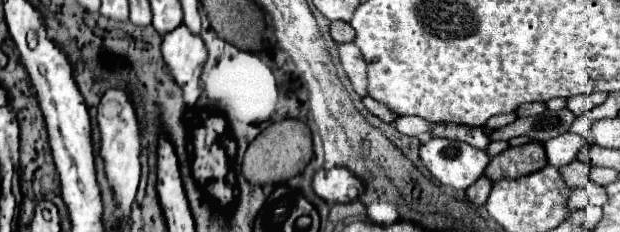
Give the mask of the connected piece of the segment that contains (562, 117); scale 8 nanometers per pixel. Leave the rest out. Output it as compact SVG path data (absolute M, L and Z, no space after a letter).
M568 108L558 110L558 112L546 110L540 116L518 118L516 122L512 122L512 124L500 128L500 130L494 130L490 140L510 140L514 136L526 134L532 140L548 142L550 138L556 138L556 136L568 132L574 120L576 120L576 116Z

